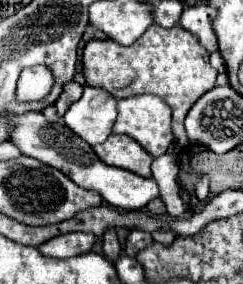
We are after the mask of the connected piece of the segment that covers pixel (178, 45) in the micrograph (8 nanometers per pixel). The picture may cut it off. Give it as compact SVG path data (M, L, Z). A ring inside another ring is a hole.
M153 24L147 32L131 46L121 46L115 40L91 40L83 52L83 78L87 86L105 88L115 98L129 96L131 90L139 88L139 94L155 94L163 98L173 110L173 134L177 144L187 146L189 138L183 128L183 120L189 108L215 86L215 68L209 64L207 50L199 44L197 36L183 30L181 26L163 28Z

